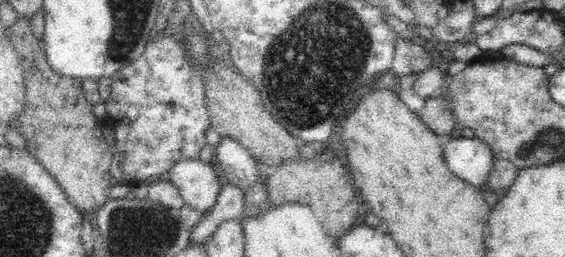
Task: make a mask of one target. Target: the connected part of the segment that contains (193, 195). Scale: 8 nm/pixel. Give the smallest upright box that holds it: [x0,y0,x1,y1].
[163,158,222,214]

